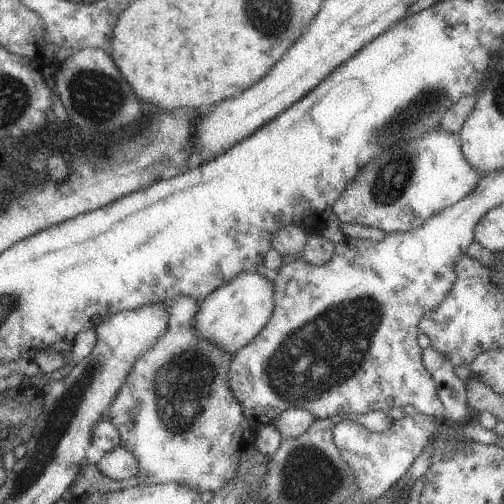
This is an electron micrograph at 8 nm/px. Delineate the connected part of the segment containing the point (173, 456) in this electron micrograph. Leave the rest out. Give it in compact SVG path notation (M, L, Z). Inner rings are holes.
M176 295L160 302L167 306L167 329L149 351L136 359L126 382L105 414L120 431L121 446L137 460L135 476L141 479L140 485L176 483L191 487L207 497L220 490L237 473L240 448L250 446L250 442L255 440L255 432L246 434L251 432L251 426L228 382L232 355L195 333L195 316L200 304L196 301L188 295Z

